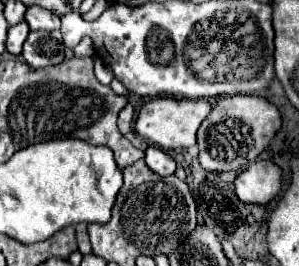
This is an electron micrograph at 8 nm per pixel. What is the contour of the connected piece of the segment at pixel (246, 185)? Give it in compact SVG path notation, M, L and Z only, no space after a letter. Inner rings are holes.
M270 160L252 162L234 180L234 192L240 202L268 204L282 188L282 170Z

